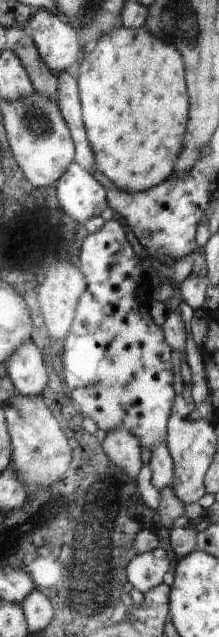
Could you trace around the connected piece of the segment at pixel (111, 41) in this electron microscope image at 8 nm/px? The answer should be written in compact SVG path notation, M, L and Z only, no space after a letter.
M124 28L87 49L78 76L79 100L87 140L96 170L106 176L119 191L143 193L174 174L178 154L184 148L184 130L188 120L188 94L184 86L184 62L174 46L148 34L144 28Z

